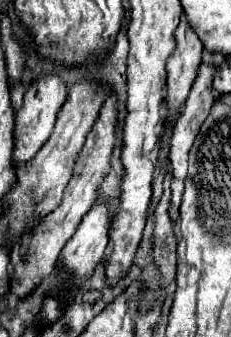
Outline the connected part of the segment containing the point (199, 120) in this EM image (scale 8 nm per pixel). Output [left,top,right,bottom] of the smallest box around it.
[169,64,215,224]

